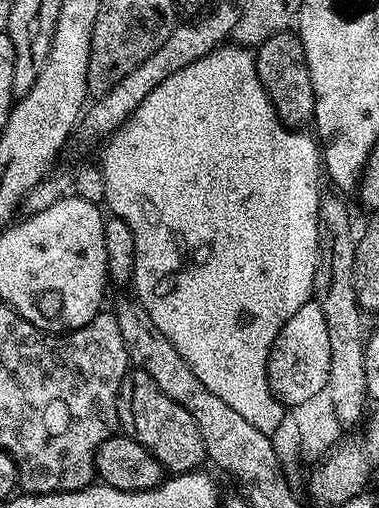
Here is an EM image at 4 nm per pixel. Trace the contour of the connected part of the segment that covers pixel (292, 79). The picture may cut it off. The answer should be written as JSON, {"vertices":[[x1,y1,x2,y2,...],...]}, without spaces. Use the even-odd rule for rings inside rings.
{"vertices":[[283,30,268,37,254,52,256,74,276,110,278,120,286,128,305,129,314,119,316,98,312,90,312,74,308,70,306,51,297,31]]}

